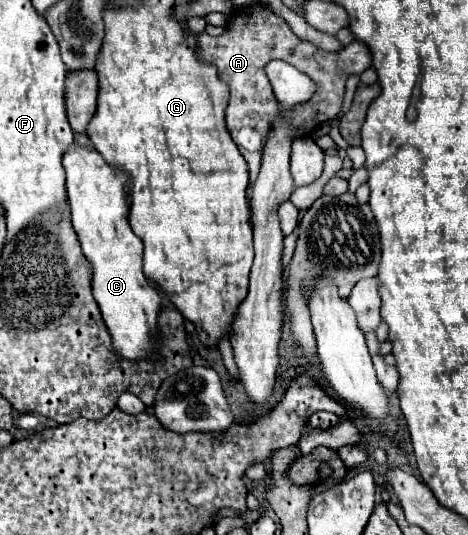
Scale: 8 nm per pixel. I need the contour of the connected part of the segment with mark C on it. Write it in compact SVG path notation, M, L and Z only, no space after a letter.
M72 144L62 164L66 168L72 224L84 256L94 266L92 294L114 340L114 350L124 358L142 358L150 352L162 302L158 290L142 271L143 242L128 224L130 176L126 176L126 172L114 172L94 146Z

